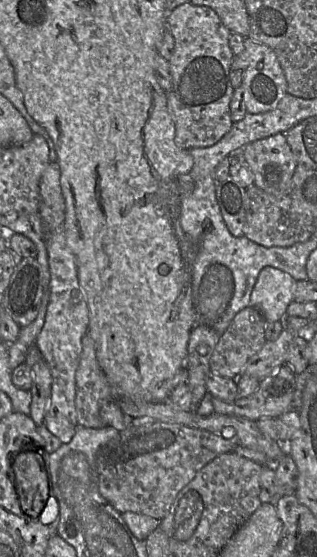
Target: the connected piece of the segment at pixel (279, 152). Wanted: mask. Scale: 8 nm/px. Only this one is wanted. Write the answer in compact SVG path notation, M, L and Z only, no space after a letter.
M283 133L251 142L242 149L243 162L254 176L254 185L266 193L279 195L287 188L297 165L296 159Z

